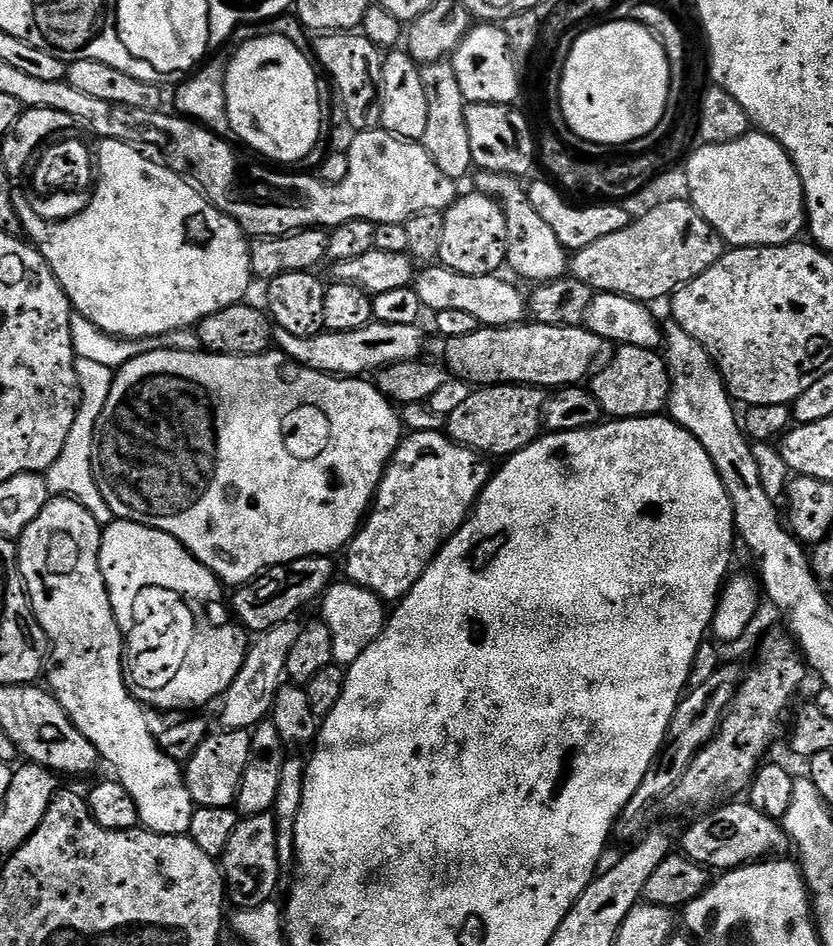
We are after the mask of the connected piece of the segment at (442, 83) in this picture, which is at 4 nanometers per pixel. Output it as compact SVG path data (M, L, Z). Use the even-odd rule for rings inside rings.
M447 59L437 64L425 64L421 67L422 87L426 90L427 121L423 146L426 154L434 158L434 166L446 174L446 178L460 182L474 165L470 158L470 137L466 135L466 106L468 101L462 94L462 86L458 86L458 74L454 74L454 66Z

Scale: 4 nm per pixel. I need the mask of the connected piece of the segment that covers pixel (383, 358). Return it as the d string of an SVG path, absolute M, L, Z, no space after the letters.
M373 322L358 330L345 332L325 330L319 332L317 336L295 336L286 330L276 328L274 344L279 351L286 353L289 360L301 364L303 368L324 372L327 376L360 378L368 374L364 372L375 374L391 364L421 359L425 355L422 329L420 324L390 326Z

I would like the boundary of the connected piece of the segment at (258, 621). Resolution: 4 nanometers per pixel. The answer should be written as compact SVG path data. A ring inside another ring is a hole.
M331 555L307 556L269 568L268 571L260 573L255 580L243 585L237 591L240 593L233 600L231 597L231 611L238 617L239 623L252 634L265 632L282 622L293 619L299 608L304 608L315 600L317 603L332 587L334 583L332 575L338 572L337 565L335 568L332 560Z

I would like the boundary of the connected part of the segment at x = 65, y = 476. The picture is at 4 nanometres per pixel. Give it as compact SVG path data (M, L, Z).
M76 358L76 377L80 387L78 414L74 414L74 426L70 426L70 435L66 438L66 446L62 446L62 454L58 454L54 466L50 466L48 471L43 473L43 477L53 497L68 496L78 501L82 506L86 506L86 510L90 510L90 514L94 514L101 526L107 526L114 517L94 478L94 430L98 426L98 418L102 418L102 410L106 410L106 398L110 398L116 372L110 366L102 366L99 362Z

